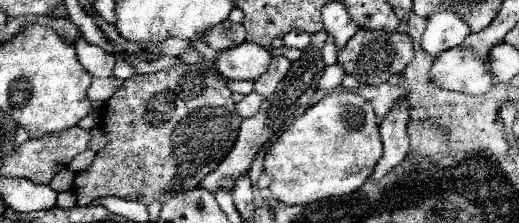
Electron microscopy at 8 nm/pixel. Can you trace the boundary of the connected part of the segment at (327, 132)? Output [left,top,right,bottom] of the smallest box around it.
[264,92,382,206]

